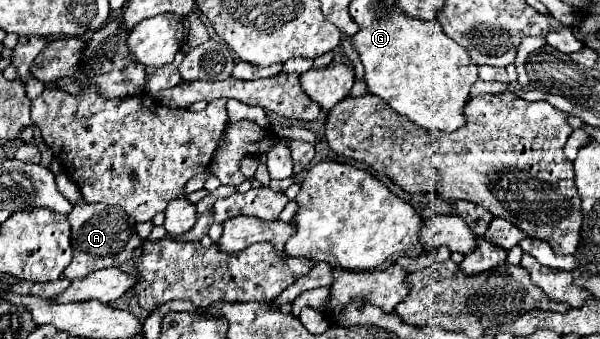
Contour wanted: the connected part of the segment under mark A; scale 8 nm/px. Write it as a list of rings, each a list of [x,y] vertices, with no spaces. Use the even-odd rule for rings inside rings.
[[[77,201],[73,211],[67,215],[71,223],[71,247],[73,247],[73,261],[63,271],[63,277],[67,279],[81,279],[97,269],[107,267],[121,267],[131,257],[141,255],[143,241],[139,239],[135,231],[135,219],[125,215],[121,207],[113,205],[91,205],[85,201]]]

